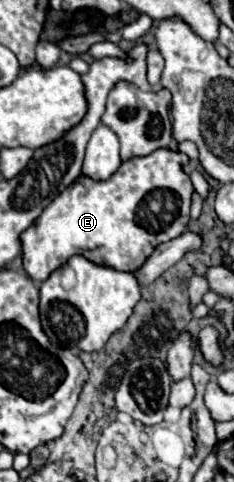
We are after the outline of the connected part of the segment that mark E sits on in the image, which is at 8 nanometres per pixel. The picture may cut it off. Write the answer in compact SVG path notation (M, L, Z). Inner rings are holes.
M160 148L148 156L122 162L118 172L106 182L78 176L44 208L36 222L20 234L22 268L26 276L44 282L52 270L60 268L74 254L82 254L94 264L120 272L140 268L158 244L186 232L190 222L190 196L194 188L188 174L182 172L182 162L188 162L186 154ZM146 196L148 226L160 226L156 230L148 230L136 222L138 204Z

